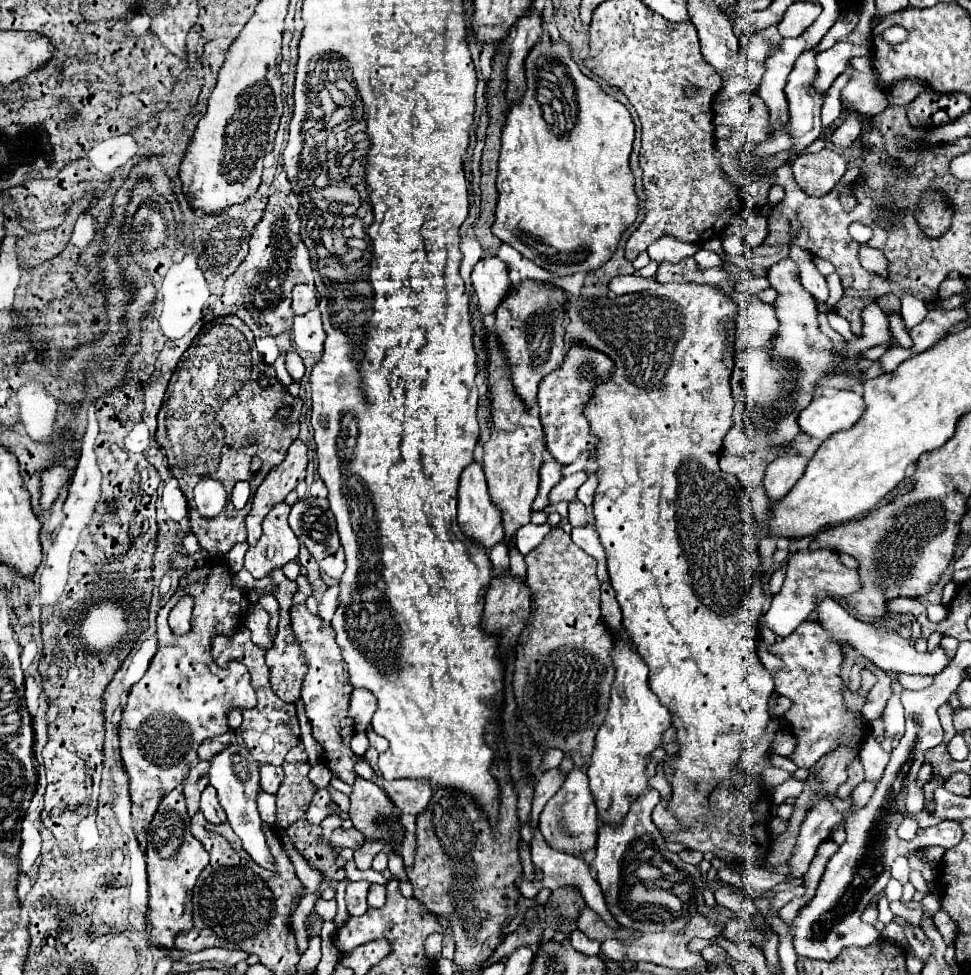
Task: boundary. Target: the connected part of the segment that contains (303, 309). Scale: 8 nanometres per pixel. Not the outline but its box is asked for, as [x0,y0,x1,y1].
[291,283,317,315]

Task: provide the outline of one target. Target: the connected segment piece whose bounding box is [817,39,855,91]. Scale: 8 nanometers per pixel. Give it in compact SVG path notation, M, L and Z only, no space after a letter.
M839 41L833 47L829 47L827 51L817 55L817 69L819 69L819 85L821 89L829 89L831 83L835 81L835 77L839 73L845 71L849 59L853 57L855 45L851 41Z

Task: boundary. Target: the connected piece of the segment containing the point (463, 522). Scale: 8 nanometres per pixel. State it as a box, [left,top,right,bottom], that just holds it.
[457,461,505,549]

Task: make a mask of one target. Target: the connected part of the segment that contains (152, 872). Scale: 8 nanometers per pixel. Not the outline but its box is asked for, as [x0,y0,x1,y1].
[147,789,209,949]

